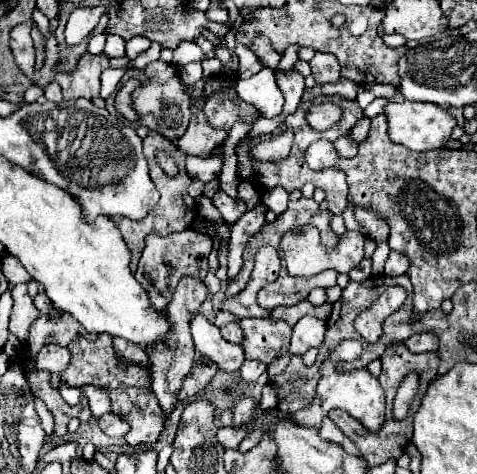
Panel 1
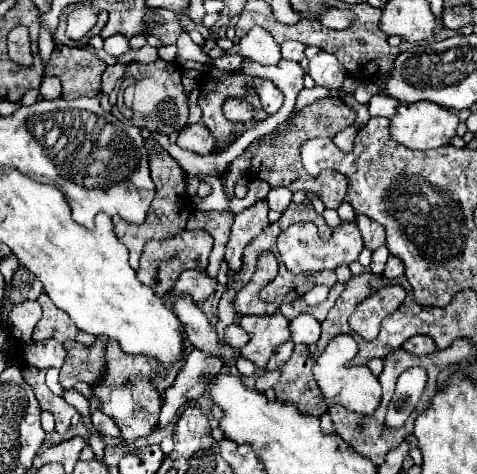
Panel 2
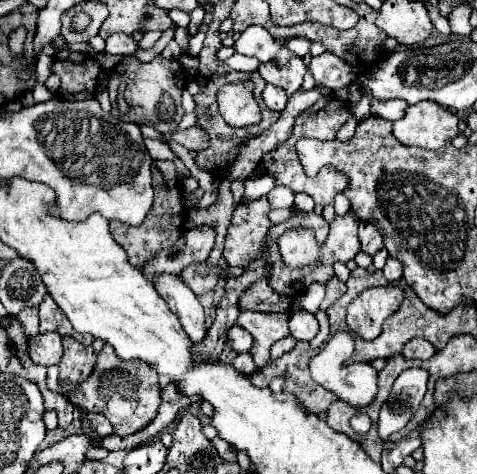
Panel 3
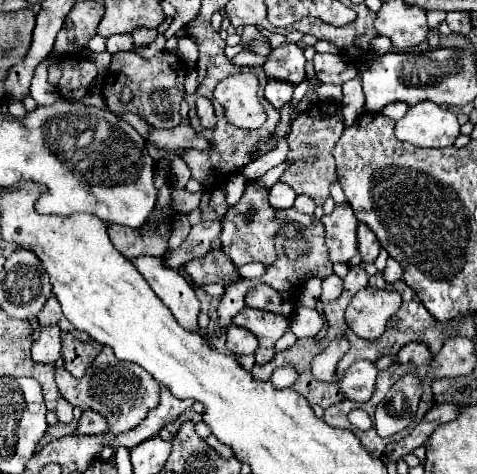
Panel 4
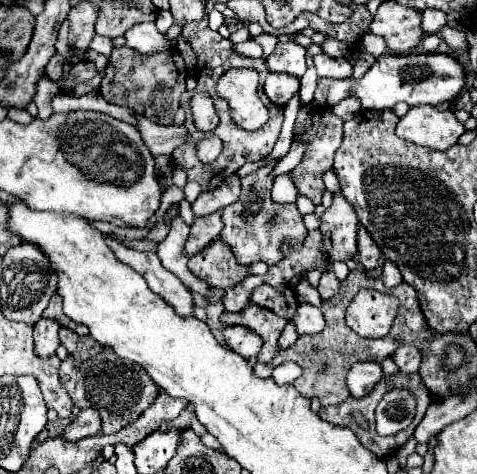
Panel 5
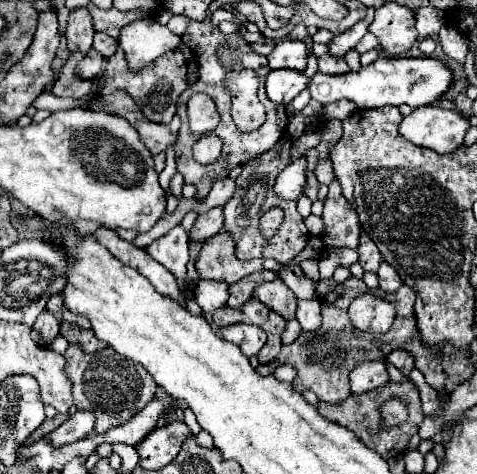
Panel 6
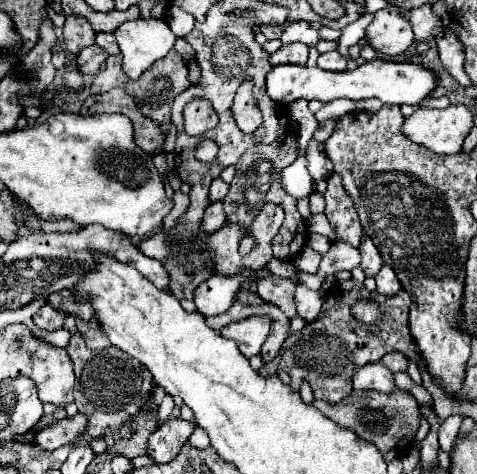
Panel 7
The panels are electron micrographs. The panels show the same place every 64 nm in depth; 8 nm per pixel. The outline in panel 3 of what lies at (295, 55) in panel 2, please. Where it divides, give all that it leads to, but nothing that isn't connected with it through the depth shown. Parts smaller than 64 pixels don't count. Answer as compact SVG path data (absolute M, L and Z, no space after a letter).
M292 38L292 40L288 42L288 48L290 48L294 54L304 56L304 54L310 52L310 44L312 44L312 42L308 42L306 38Z

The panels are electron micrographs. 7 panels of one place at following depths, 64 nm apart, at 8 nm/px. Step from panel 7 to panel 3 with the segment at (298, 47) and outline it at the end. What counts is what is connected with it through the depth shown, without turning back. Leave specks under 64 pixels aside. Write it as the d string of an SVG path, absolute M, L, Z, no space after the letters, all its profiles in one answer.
M282 44L280 52L278 52L278 60L260 64L258 72L268 84L280 86L288 92L288 96L292 96L302 86L306 66L304 66L300 56L296 56L292 50L286 48L286 44Z

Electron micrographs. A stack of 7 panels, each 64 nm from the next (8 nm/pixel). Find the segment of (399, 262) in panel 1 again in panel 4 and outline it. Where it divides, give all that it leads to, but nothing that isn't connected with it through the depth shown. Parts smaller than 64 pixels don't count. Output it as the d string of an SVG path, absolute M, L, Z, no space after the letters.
M388 258L386 270L384 270L384 280L386 280L388 284L402 280L402 268L400 268L400 264L396 264L396 260L392 260L392 258Z

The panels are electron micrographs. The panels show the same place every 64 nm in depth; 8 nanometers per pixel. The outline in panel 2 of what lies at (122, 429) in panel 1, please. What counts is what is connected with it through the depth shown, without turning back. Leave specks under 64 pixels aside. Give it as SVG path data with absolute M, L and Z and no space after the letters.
M92 412L92 422L96 426L96 430L102 434L102 436L120 436L120 430L116 428L114 420L104 416L102 412Z

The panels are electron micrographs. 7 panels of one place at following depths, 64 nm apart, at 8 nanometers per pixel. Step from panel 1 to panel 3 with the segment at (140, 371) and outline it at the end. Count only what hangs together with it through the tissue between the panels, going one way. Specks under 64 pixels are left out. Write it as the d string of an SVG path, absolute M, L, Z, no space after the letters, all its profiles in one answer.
M72 336L62 338L64 344L64 356L60 360L60 378L68 382L80 382L88 378L96 364L96 342L86 346L76 342Z

